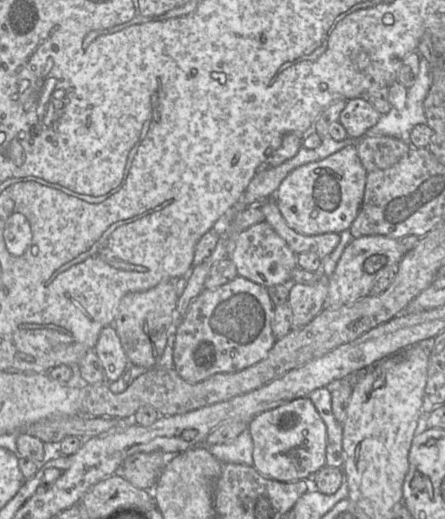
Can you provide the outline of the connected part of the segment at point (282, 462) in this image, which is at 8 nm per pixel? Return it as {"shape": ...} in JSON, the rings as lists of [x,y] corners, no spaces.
{"shape":[[[301,397],[255,416],[248,425],[253,439],[253,467],[281,482],[311,478],[326,466],[327,428],[309,397]]]}

